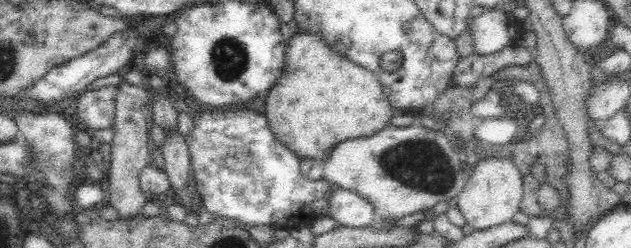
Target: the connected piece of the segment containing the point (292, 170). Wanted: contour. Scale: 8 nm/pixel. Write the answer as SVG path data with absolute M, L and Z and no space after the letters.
M200 109L194 113L194 131L184 137L190 147L190 169L192 169L192 187L200 187L204 195L204 205L216 217L216 221L238 221L240 225L252 227L274 227L284 229L286 221L302 217L306 211L312 211L312 205L320 199L328 199L336 185L326 179L312 181L302 175L300 157L292 153L270 129L268 117L256 111L240 109Z

